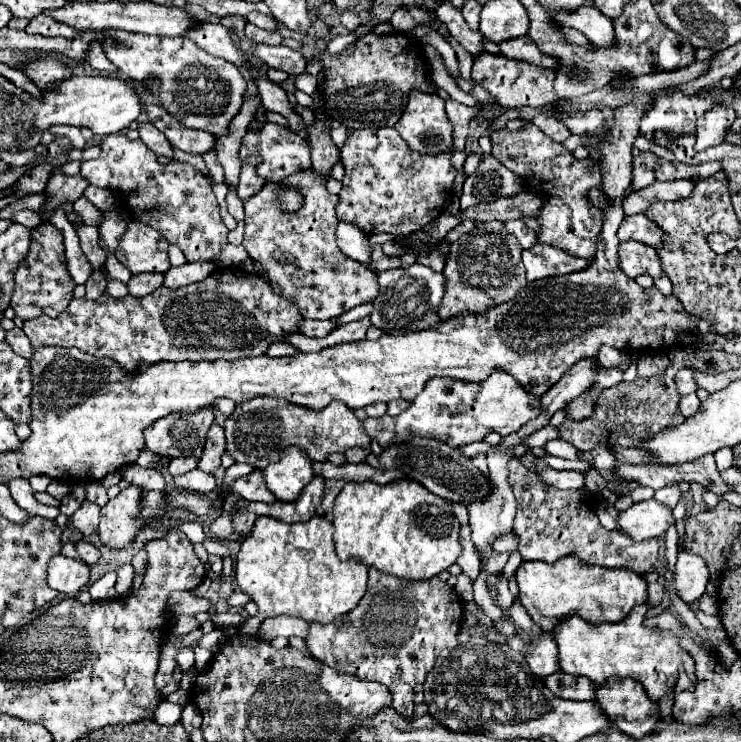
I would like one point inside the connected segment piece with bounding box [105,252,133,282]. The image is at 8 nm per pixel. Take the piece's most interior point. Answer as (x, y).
(114, 268)

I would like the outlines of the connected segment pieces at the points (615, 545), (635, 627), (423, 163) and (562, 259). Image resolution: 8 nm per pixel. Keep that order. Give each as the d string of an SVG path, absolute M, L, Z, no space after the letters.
M519 458L509 460L509 484L517 498L517 516L513 530L519 536L519 554L523 560L555 562L561 556L575 556L587 564L605 568L629 568L637 574L647 574L657 562L657 540L643 540L635 544L621 532L607 530L595 516L595 498L583 500L581 490L557 490L547 486L537 474L521 466Z
M639 604L623 622L617 624L603 622L595 626L579 616L571 616L569 620L561 622L553 632L553 638L559 646L561 670L575 676L587 676L597 686L603 684L607 676L635 678L643 684L647 696L653 701L659 701L665 692L675 690L675 682L681 670L685 670L689 680L695 684L695 660L685 648L679 646L679 638L673 632L655 632L647 628L643 624L647 612L647 604Z
M395 128L353 130L341 148L345 166L337 218L353 222L365 234L391 234L405 240L445 212L457 170L447 156L423 156L411 152Z
M535 244L535 248L523 250L523 264L527 268L527 280L539 280L585 270L591 260L569 256L567 252L561 252L555 246Z

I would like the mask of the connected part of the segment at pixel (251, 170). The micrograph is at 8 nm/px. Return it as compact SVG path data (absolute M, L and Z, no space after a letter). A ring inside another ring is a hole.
M251 156L241 166L241 178L239 178L239 184L237 184L237 194L239 194L241 200L247 200L247 196L259 192L259 188L263 188L263 184L265 184L265 178L261 180L257 176L257 166L255 166L257 162L259 162L259 158Z

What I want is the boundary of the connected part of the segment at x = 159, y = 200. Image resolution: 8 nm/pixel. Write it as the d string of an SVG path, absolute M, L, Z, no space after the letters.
M123 132L109 134L101 144L99 158L81 164L81 176L93 186L113 190L133 218L151 224L171 244L179 246L187 262L213 260L219 248L227 244L229 230L219 216L219 204L209 180L189 164L159 164L155 152L151 152L143 140L129 140Z

